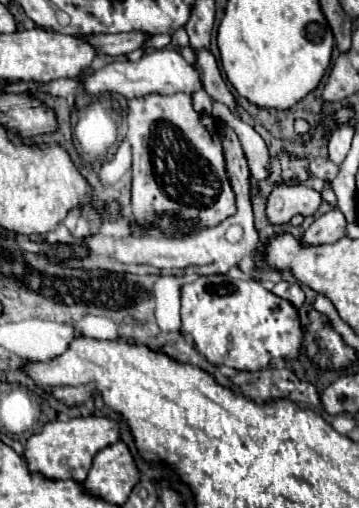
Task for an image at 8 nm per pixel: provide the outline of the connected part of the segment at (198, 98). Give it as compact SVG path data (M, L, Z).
M197 90L193 94L193 104L195 104L195 110L199 114L211 114L211 100L209 100L209 94L205 90Z

